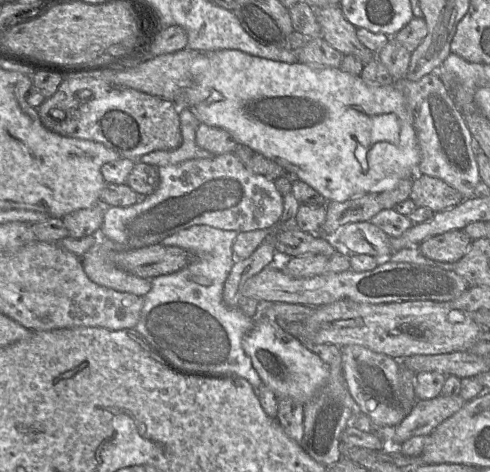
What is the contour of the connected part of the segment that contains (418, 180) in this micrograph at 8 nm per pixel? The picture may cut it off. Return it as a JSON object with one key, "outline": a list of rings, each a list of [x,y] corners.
{"outline":[[[415,174],[410,199],[416,207],[426,207],[439,213],[460,204],[464,197],[443,180]]]}

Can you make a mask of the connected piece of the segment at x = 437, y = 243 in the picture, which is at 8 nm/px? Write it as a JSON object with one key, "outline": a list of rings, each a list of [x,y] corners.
{"outline":[[[453,230],[424,240],[419,250],[425,257],[446,263],[456,263],[468,251],[472,240],[463,230]]]}

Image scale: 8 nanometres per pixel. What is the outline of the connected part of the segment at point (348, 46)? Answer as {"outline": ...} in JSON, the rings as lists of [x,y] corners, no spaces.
{"outline":[[[340,6],[314,8],[320,24],[322,38],[343,55],[354,55],[365,65],[376,54],[365,47],[358,39],[355,27],[343,15]]]}

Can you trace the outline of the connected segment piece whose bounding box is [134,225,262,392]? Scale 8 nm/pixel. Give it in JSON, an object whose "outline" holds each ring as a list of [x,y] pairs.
{"outline":[[[194,225],[165,238],[160,244],[187,250],[194,256],[194,260],[177,272],[151,279],[151,289],[143,296],[141,317],[134,328],[173,369],[197,375],[235,375],[246,379],[257,392],[262,385],[262,380],[254,369],[251,358],[242,347],[242,340],[253,328],[254,319],[244,315],[239,305],[236,308],[230,308],[223,301],[224,284],[236,262],[233,244],[238,233],[209,225]]]}

